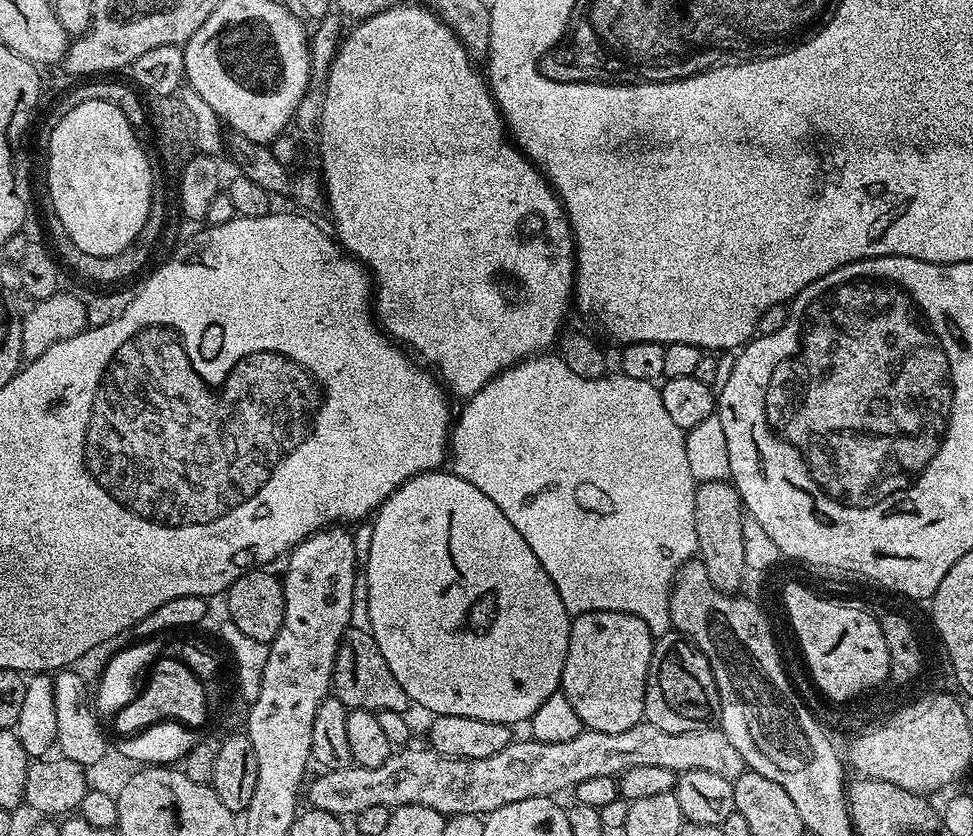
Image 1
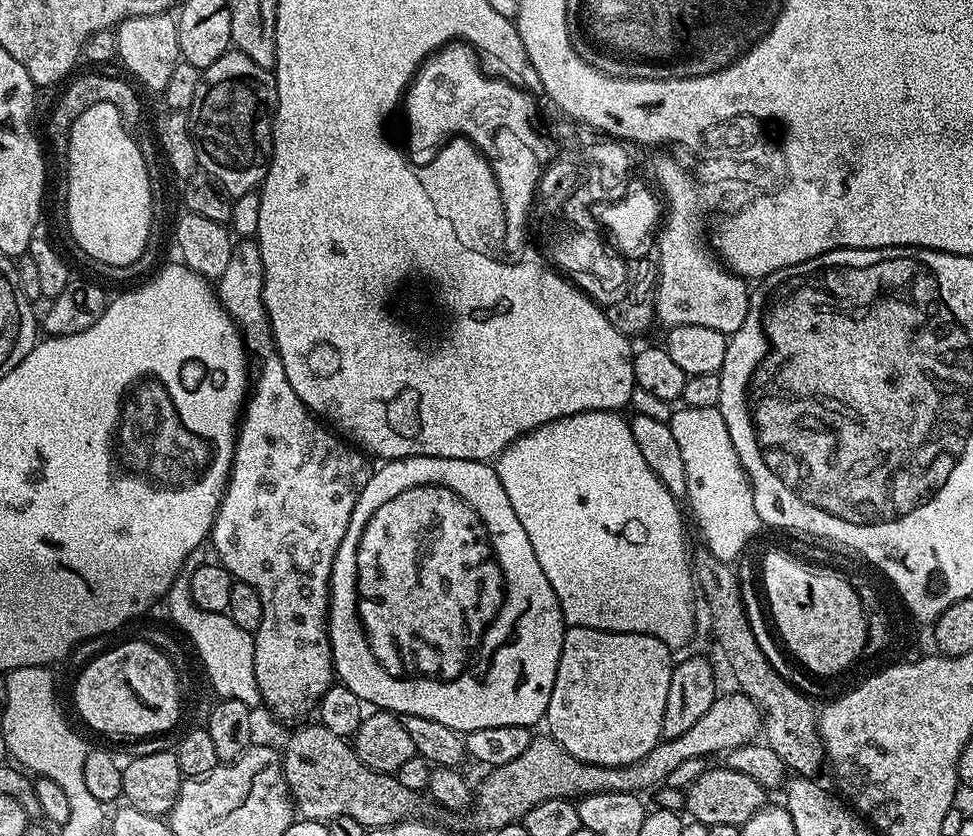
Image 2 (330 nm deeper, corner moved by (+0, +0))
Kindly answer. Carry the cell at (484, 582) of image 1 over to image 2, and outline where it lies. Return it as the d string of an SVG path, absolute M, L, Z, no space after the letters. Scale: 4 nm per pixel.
M405 456L402 460L390 460L379 465L381 468L369 475L366 486L354 506L354 514L350 514L350 526L346 526L346 538L342 538L342 546L338 546L338 554L332 567L332 583L328 589L328 641L332 647L332 666L339 683L354 690L358 698L368 706L385 712L395 712L404 716L421 716L440 720L442 726L450 726L457 730L474 728L493 728L494 726L522 726L528 728L545 719L548 715L550 690L554 690L554 678L558 670L558 658L562 654L562 638L564 637L564 615L560 609L558 598L554 594L554 586L550 586L546 574L542 574L542 566L538 566L538 558L534 558L534 546L530 546L530 538L526 538L526 530L522 522L518 522L518 514L514 514L514 506L510 506L510 498L506 498L506 489L498 478L495 467L482 460L455 460L441 456Z

